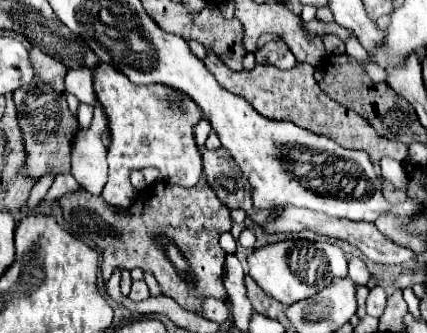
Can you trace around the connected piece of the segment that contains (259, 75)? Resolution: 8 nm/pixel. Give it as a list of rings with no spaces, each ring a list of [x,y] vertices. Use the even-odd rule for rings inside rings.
[[[209,51],[205,65],[215,75],[215,79],[219,81],[221,87],[247,99],[257,109],[257,113],[261,113],[269,119],[293,121],[295,125],[305,127],[305,129],[317,129],[315,133],[321,133],[329,139],[337,141],[343,148],[366,151],[379,179],[381,179],[380,161],[383,157],[403,161],[409,155],[407,145],[393,143],[385,137],[377,137],[375,129],[363,117],[359,117],[353,111],[343,109],[339,103],[329,99],[329,95],[325,95],[319,89],[316,80],[313,79],[315,69],[307,63],[297,63],[291,71],[281,71],[275,65],[257,65],[253,71],[231,71],[213,51]]]

